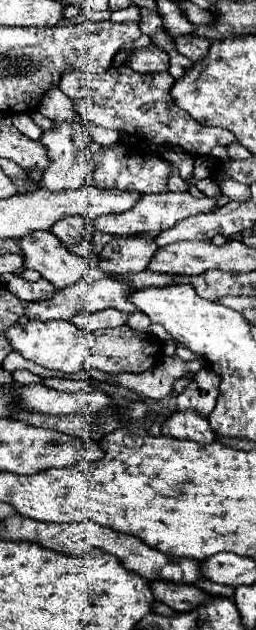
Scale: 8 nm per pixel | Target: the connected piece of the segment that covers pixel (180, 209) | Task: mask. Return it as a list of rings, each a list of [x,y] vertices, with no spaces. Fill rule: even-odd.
[[[156,192],[156,194],[144,194],[138,204],[134,204],[134,208],[118,214],[118,216],[102,216],[98,220],[88,220],[88,224],[94,230],[100,230],[104,234],[112,234],[112,236],[132,236],[132,234],[140,234],[140,232],[152,232],[152,230],[168,230],[172,228],[176,222],[194,216],[194,214],[202,214],[202,212],[212,212],[216,208],[216,200],[214,198],[194,198],[188,192]]]

